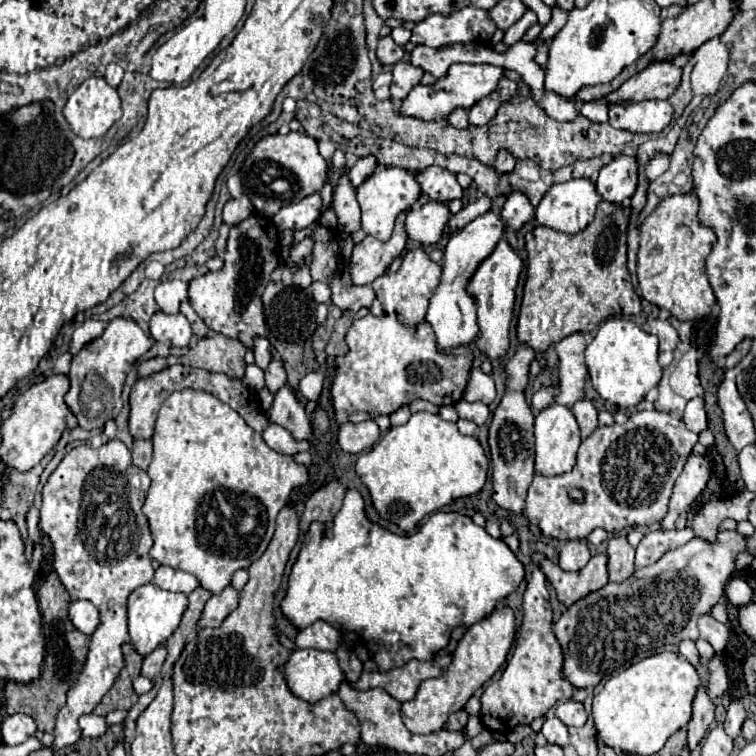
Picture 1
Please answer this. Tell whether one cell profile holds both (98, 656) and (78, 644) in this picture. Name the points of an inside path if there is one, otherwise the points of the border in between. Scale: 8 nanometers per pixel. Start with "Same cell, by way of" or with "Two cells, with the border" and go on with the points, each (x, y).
Two cells, with the border (56, 724), (58, 712), (67, 702), (68, 690), (79, 680), (81, 669), (86, 663), (91, 636)

